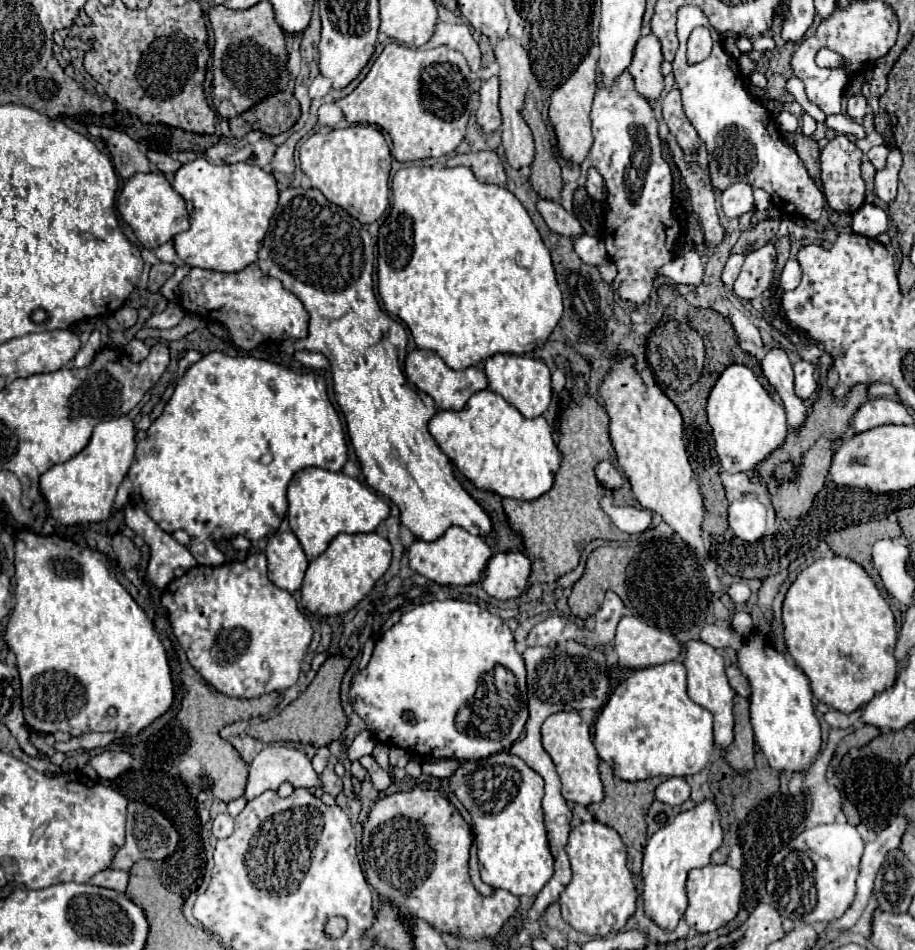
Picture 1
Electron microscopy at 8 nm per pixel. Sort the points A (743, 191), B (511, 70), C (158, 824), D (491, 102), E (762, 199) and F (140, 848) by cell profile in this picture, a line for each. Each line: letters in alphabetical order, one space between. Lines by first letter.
A
B
C F
D
E

